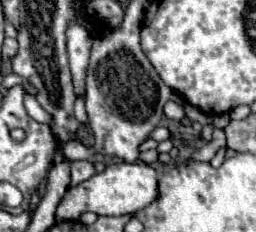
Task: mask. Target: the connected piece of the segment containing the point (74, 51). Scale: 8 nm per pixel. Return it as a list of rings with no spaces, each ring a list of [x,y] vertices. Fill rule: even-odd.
[[[72,23],[72,27],[68,29],[66,37],[68,37],[68,57],[70,57],[74,93],[76,93],[76,97],[84,97],[84,93],[86,93],[86,71],[88,71],[92,39],[90,39],[90,33],[78,23]]]

